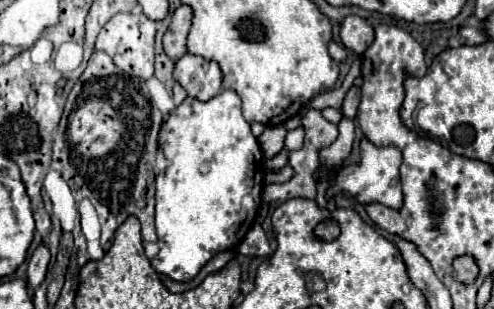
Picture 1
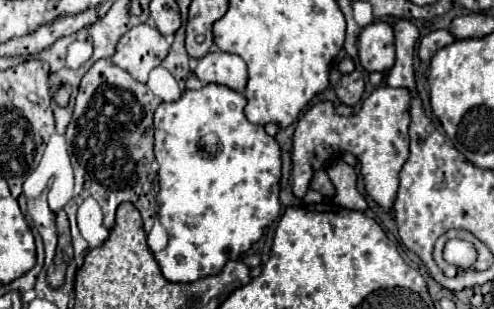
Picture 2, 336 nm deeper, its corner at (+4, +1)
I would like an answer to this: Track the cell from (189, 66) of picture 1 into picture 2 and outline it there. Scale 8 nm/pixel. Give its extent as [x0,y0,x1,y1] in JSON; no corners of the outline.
[194,51,246,93]

